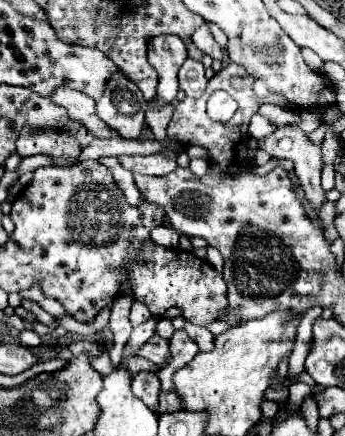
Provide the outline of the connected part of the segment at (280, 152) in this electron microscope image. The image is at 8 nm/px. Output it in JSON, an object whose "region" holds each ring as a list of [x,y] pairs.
{"region":[[[283,125],[269,137],[259,141],[259,149],[265,149],[273,157],[291,159],[295,163],[295,175],[307,195],[307,199],[321,207],[325,203],[325,191],[321,189],[321,145],[309,139],[299,125]]]}

